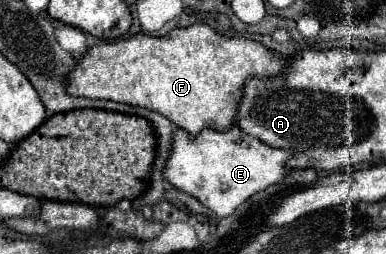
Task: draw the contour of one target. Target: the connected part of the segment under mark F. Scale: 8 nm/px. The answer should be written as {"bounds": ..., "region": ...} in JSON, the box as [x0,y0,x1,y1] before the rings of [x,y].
{"bounds":[66,23,286,135],"region":[[[196,23],[186,29],[174,29],[166,37],[132,35],[120,41],[106,41],[88,47],[76,69],[68,75],[66,93],[74,97],[118,101],[132,107],[152,109],[168,117],[190,135],[202,129],[228,129],[234,125],[236,101],[250,75],[274,77],[284,71],[286,61],[276,59],[264,45],[226,37],[210,25]]]}

